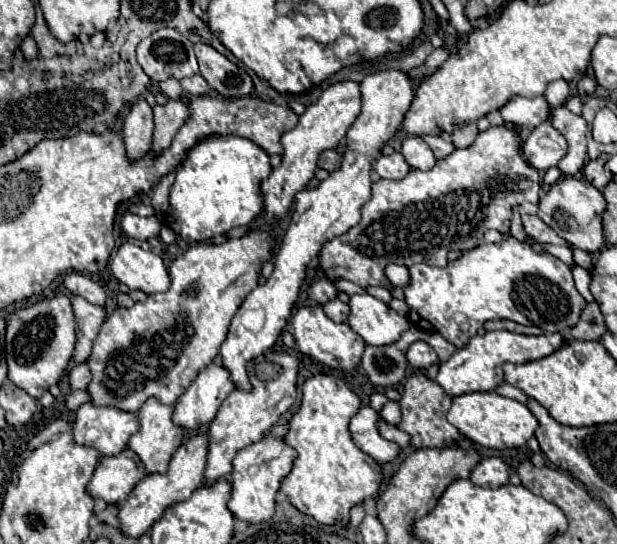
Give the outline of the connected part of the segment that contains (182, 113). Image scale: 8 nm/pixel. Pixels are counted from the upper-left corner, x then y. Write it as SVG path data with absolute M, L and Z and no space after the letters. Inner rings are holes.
M169 100L167 104L157 104L155 112L155 132L153 132L153 154L159 154L171 144L177 130L189 118L187 104L181 100Z

